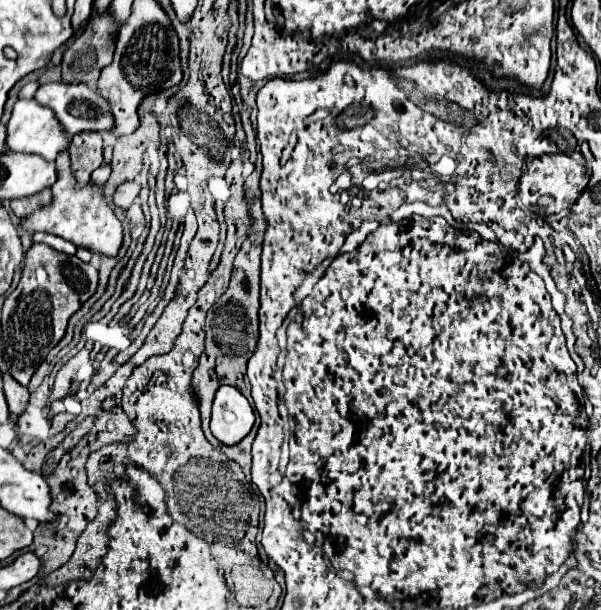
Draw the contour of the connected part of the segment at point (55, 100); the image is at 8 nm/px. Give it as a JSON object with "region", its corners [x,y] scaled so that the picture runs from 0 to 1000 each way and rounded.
{"region":[[[105,133],[78,136],[62,146],[58,162],[65,169],[78,169],[78,175],[92,182],[92,192],[118,225],[138,215],[168,218],[168,215],[185,215],[191,208],[191,192],[185,189],[185,175],[178,162],[171,162],[168,152],[161,146],[151,146],[145,136],[105,136]]]}

